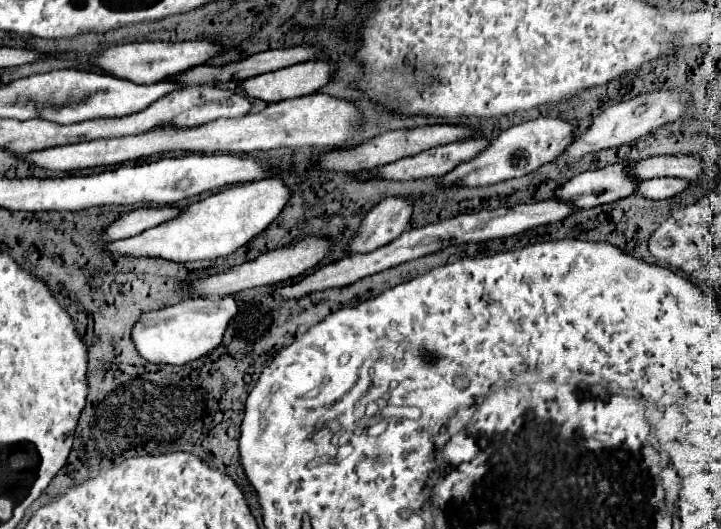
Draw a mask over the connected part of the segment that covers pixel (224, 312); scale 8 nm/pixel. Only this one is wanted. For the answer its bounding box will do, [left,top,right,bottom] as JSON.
[132,296,238,366]

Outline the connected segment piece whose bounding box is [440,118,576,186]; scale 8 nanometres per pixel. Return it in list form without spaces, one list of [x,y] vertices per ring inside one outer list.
[[[536,118],[536,120],[522,122],[518,126],[512,126],[500,132],[500,136],[492,140],[490,148],[482,152],[478,160],[470,160],[454,168],[454,172],[448,172],[446,176],[442,176],[440,182],[442,184],[464,184],[464,186],[486,186],[486,184],[496,184],[508,178],[530,174],[538,170],[540,166],[554,162],[558,154],[566,150],[570,142],[574,140],[574,130],[576,130],[574,124],[566,120],[558,120],[558,118]]]

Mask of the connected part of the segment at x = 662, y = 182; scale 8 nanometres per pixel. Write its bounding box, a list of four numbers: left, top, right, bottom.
[638,178,690,200]

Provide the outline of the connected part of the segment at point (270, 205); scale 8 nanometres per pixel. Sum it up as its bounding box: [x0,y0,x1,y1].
[106,178,290,262]

